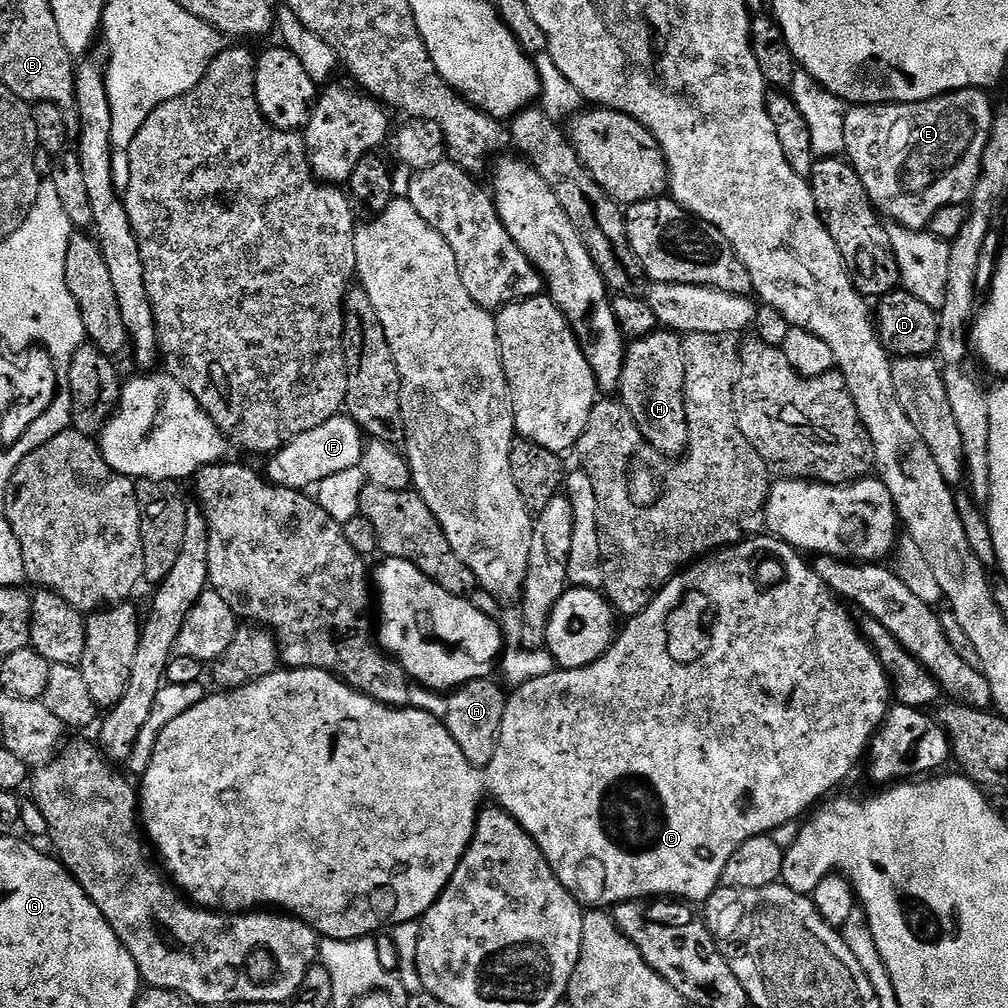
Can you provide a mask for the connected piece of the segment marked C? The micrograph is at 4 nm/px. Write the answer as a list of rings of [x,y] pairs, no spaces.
[[[757,534],[723,549],[719,553],[719,556],[720,568],[716,564],[712,564],[707,568],[704,562],[700,562],[695,566],[685,567],[683,571],[673,576],[637,616],[631,617],[625,623],[628,624],[625,628],[623,625],[619,629],[616,639],[612,641],[612,645],[606,650],[606,654],[602,654],[602,658],[598,658],[590,666],[560,668],[559,670],[555,670],[556,672],[546,673],[545,676],[537,674],[533,681],[519,685],[513,691],[516,693],[511,693],[508,696],[508,707],[504,713],[502,726],[500,727],[500,741],[496,747],[494,758],[485,769],[476,768],[470,762],[466,762],[466,754],[462,754],[462,749],[458,747],[458,742],[454,742],[454,738],[447,726],[444,725],[443,719],[432,717],[430,714],[411,706],[407,708],[388,708],[385,704],[379,704],[374,698],[370,698],[366,694],[354,690],[349,684],[345,684],[343,680],[339,680],[337,676],[332,676],[329,672],[323,672],[321,668],[288,668],[287,670],[277,670],[274,674],[270,674],[258,682],[247,684],[241,688],[233,688],[227,694],[216,694],[220,696],[205,695],[204,700],[198,702],[198,706],[190,706],[190,710],[186,710],[186,714],[178,714],[178,718],[174,718],[174,722],[170,722],[170,726],[166,726],[166,730],[162,730],[162,734],[158,734],[158,742],[154,746],[154,754],[150,758],[150,766],[144,771],[144,775],[138,784],[140,823],[143,835],[146,837],[147,843],[154,849],[154,852],[154,847],[156,847],[156,852],[160,855],[161,860],[159,860],[159,863],[162,865],[163,871],[170,877],[171,883],[193,905],[225,914],[243,914],[249,910],[260,910],[265,906],[271,906],[273,909],[283,910],[285,913],[305,920],[321,937],[330,940],[358,940],[371,937],[373,934],[379,933],[389,926],[395,926],[402,922],[410,922],[411,920],[419,921],[424,913],[430,910],[430,906],[442,894],[442,890],[450,882],[450,878],[454,874],[458,862],[462,862],[462,858],[474,838],[476,819],[480,816],[481,807],[485,803],[485,776],[492,783],[492,796],[496,799],[493,801],[503,808],[504,811],[509,812],[528,831],[530,838],[534,838],[534,842],[542,850],[546,862],[550,862],[550,866],[554,870],[556,877],[562,882],[562,886],[566,886],[566,890],[571,896],[575,896],[581,905],[591,906],[596,910],[608,910],[617,904],[625,904],[627,900],[644,900],[645,898],[679,898],[684,902],[693,902],[692,900],[707,902],[712,893],[721,887],[722,870],[726,870],[726,862],[730,862],[730,857],[734,855],[734,850],[738,850],[738,846],[742,846],[742,842],[746,842],[755,836],[771,834],[776,827],[782,826],[784,823],[799,821],[809,809],[819,805],[825,799],[823,796],[827,792],[834,791],[851,774],[852,767],[859,760],[861,763],[862,757],[867,753],[868,745],[871,744],[872,737],[879,730],[880,723],[884,721],[884,715],[887,714],[890,707],[890,681],[888,673],[885,672],[882,666],[882,662],[876,656],[876,651],[868,645],[867,640],[864,639],[858,627],[857,621],[855,619],[852,621],[851,614],[843,608],[845,605],[841,603],[836,593],[829,590],[826,582],[822,582],[822,578],[818,578],[815,567],[811,563],[807,564],[804,561],[807,559],[801,553],[788,545],[786,541],[778,540],[771,534]]]

